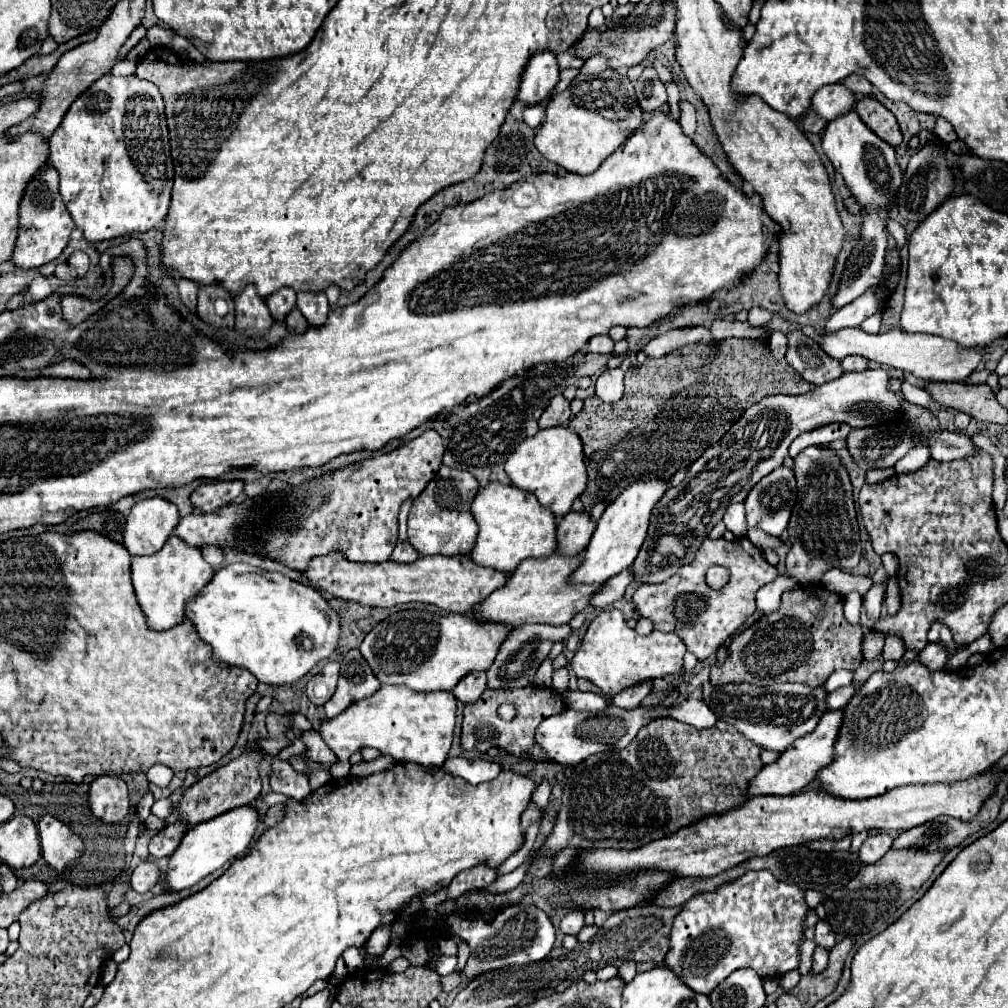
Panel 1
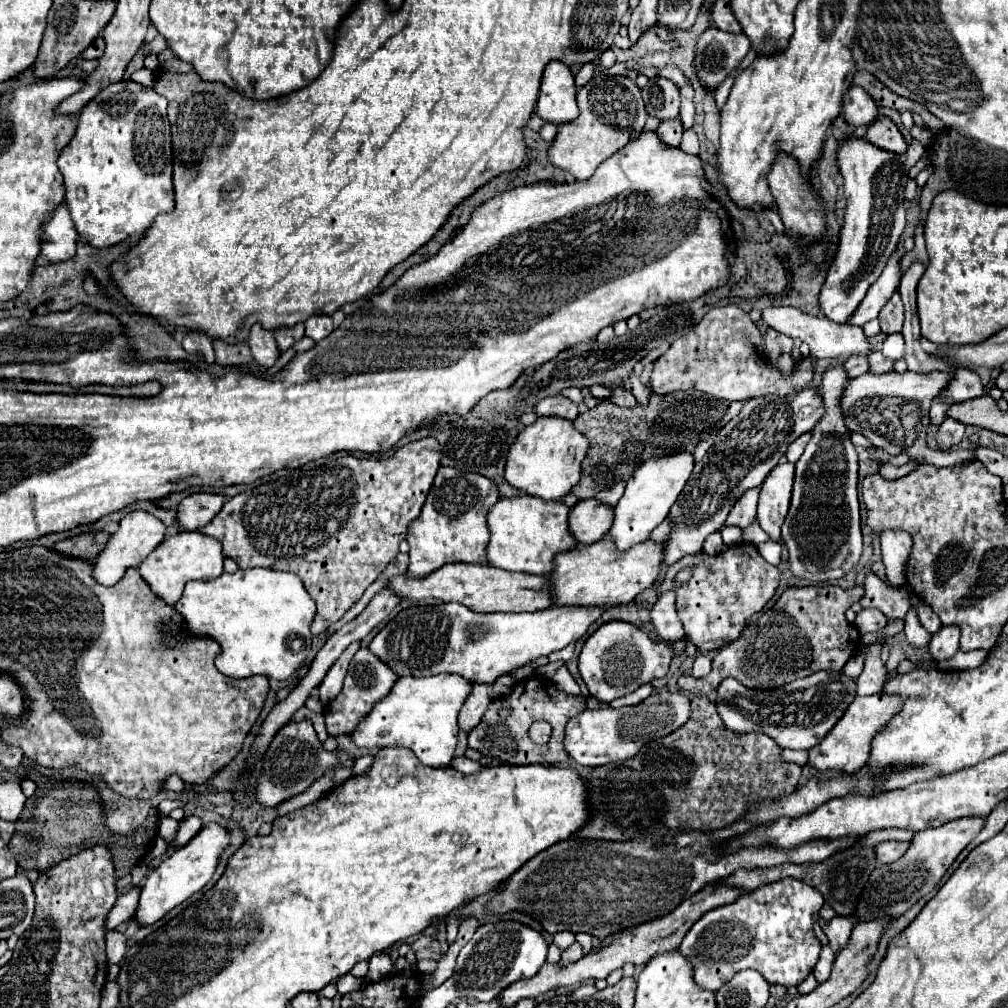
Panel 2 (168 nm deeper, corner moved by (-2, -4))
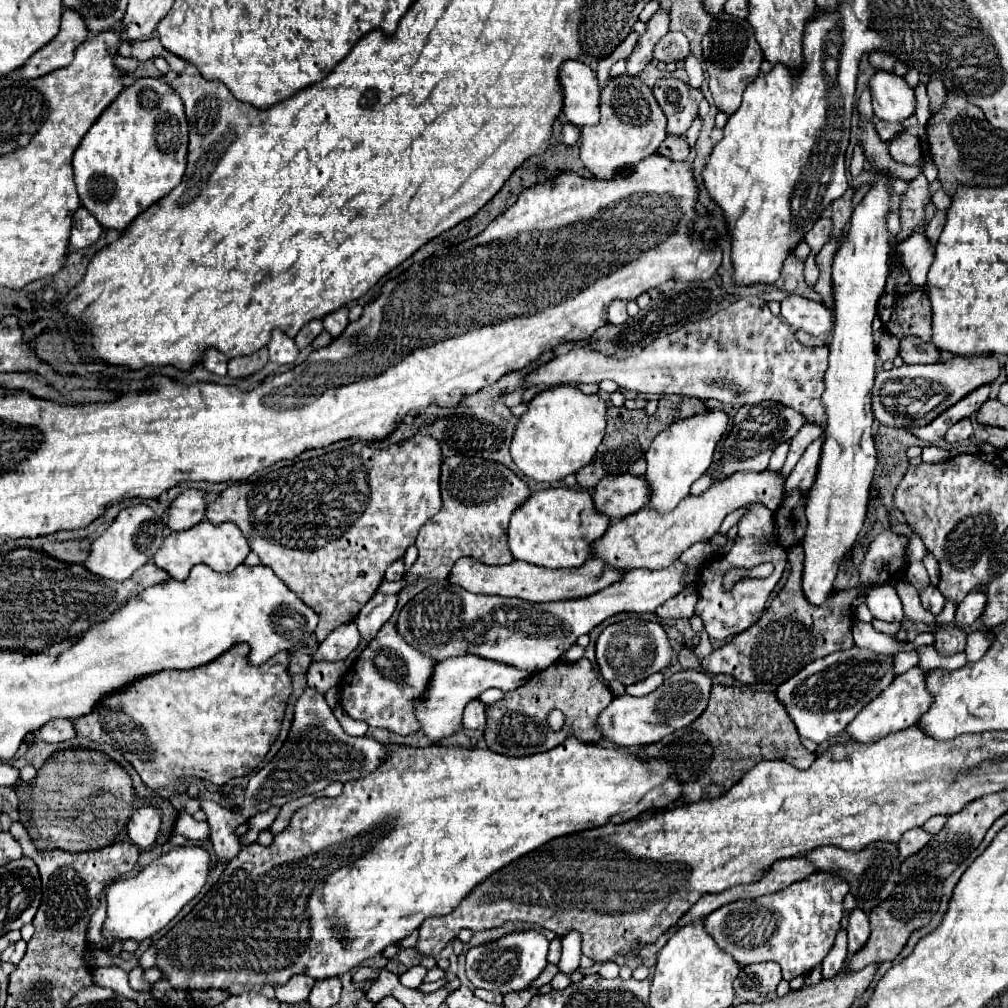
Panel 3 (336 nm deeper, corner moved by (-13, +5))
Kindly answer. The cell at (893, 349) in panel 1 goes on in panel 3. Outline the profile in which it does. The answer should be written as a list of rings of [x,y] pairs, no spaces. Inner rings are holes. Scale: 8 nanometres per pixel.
[[[789,295],[781,301],[781,317],[793,327],[811,335],[823,335],[833,329],[831,311],[817,301],[801,295]]]

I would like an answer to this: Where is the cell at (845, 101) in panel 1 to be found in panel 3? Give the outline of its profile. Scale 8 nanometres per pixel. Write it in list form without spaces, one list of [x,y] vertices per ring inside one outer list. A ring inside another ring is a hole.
[[[877,71],[871,79],[873,113],[883,121],[905,121],[915,113],[915,89],[889,71]]]

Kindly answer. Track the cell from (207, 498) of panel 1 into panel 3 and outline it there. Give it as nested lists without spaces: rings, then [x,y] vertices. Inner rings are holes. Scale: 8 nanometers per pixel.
[[[197,489],[183,491],[167,511],[167,527],[171,531],[185,531],[205,519],[205,493]]]

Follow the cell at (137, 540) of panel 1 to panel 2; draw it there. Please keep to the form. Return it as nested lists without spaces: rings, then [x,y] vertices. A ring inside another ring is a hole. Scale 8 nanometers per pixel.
[[[132,510],[130,514],[126,514],[120,520],[118,532],[110,536],[106,548],[94,560],[94,578],[98,578],[100,584],[106,582],[104,586],[116,584],[124,576],[126,568],[142,564],[142,560],[164,540],[164,534],[166,534],[166,526],[162,520],[158,520],[156,516],[152,516],[146,510]]]

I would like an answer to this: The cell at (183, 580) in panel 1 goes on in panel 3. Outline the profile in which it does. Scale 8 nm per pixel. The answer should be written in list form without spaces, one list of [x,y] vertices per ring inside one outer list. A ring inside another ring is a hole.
[[[203,521],[203,523],[195,525],[193,529],[169,533],[165,537],[163,545],[157,549],[153,563],[157,567],[161,567],[163,571],[167,571],[169,577],[183,581],[183,577],[187,577],[191,567],[197,565],[197,563],[207,563],[215,571],[233,571],[237,565],[241,565],[245,561],[245,557],[249,553],[251,553],[251,547],[249,547],[247,539],[243,537],[241,529],[237,529],[233,523],[225,521],[225,523],[215,525],[211,521]]]

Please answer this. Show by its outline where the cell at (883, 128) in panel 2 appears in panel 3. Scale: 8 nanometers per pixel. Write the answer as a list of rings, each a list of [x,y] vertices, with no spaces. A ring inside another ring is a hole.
[[[903,131],[901,135],[897,135],[889,143],[889,149],[891,149],[891,157],[895,157],[895,161],[899,161],[903,165],[919,165],[921,155],[923,155],[919,137],[915,137],[909,131]]]

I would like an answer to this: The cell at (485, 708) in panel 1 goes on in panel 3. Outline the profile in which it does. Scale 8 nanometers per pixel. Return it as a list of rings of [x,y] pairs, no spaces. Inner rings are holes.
[[[583,657],[575,663],[557,661],[543,673],[533,673],[527,685],[511,693],[505,693],[505,697],[485,707],[487,713],[485,743],[491,751],[511,757],[525,757],[549,751],[561,745],[567,737],[579,737],[581,741],[593,743],[601,739],[601,731],[595,729],[597,717],[611,701],[613,701],[611,689],[597,679],[589,659]],[[553,709],[559,709],[565,715],[565,725],[557,733],[547,727],[547,713]]]

